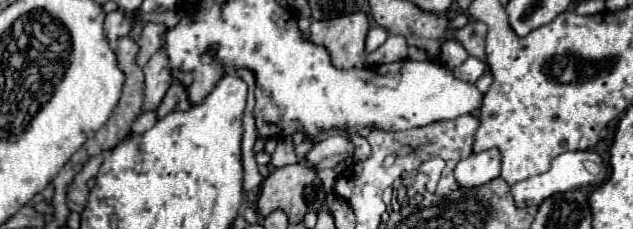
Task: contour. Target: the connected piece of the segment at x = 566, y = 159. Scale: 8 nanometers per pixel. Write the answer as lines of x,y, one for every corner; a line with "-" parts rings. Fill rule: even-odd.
578,150
578,152
564,152
564,154
560,154
560,156
556,156
552,160
552,166
550,166
548,172
512,184
510,186
510,194
512,194
514,202
516,202
516,206
524,208
524,206
540,204
542,200
546,200
548,196
552,196
556,192
568,192
572,188
582,188
582,186
596,186
604,178
606,178
606,166
604,166
604,162
602,162
602,158
598,154
582,152
582,150

